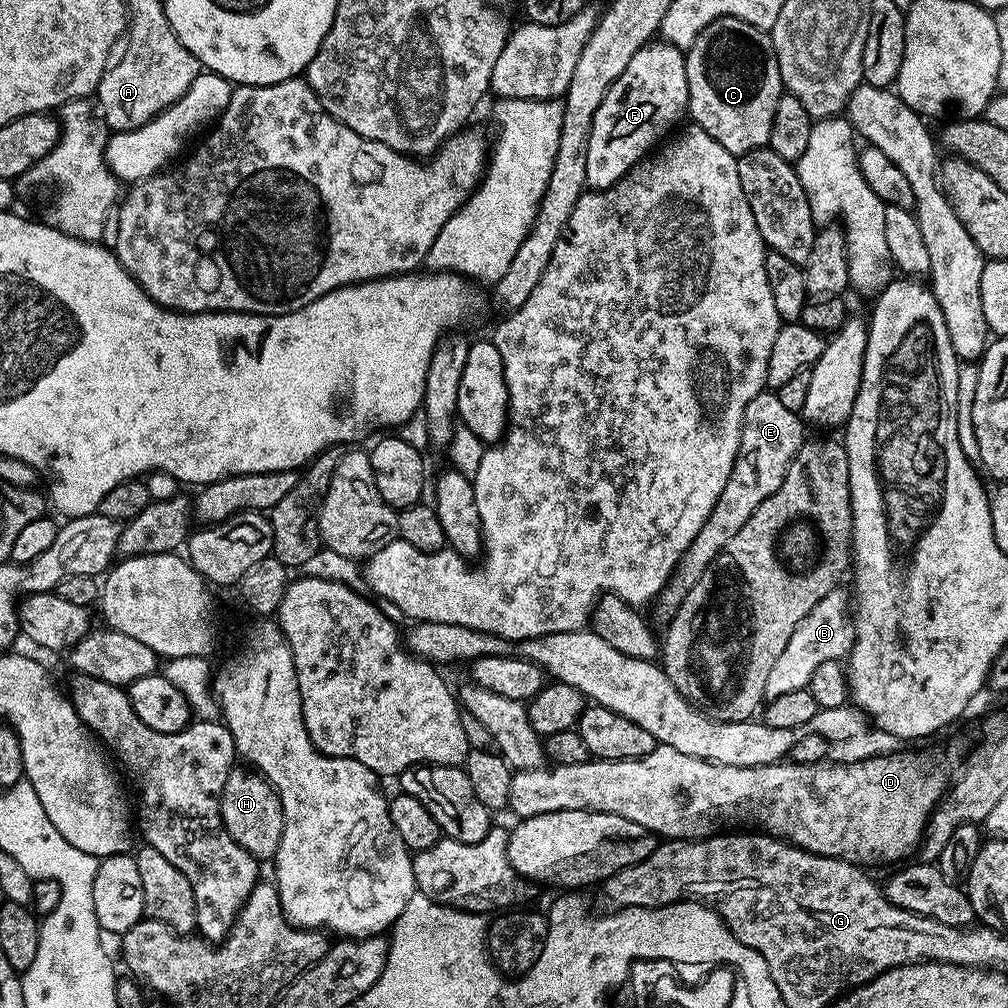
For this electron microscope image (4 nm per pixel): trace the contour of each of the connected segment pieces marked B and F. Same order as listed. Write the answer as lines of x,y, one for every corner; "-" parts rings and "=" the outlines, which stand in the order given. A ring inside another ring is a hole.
837,586
798,622
794,634
790,634
790,642
786,642
786,650
778,654
770,675
766,677
765,701
778,698
795,688
807,688
810,678
814,678
814,670
822,666
822,662
831,660
843,661
852,650
852,642
856,638
853,617
850,615
850,596
=
656,43
644,44
638,54
630,58
626,70
618,74
606,98
602,98
602,106
598,106
594,114
590,150
586,150
586,185
589,189
615,186
673,131
671,128
679,122
680,115
685,115
688,106
685,53
670,43

